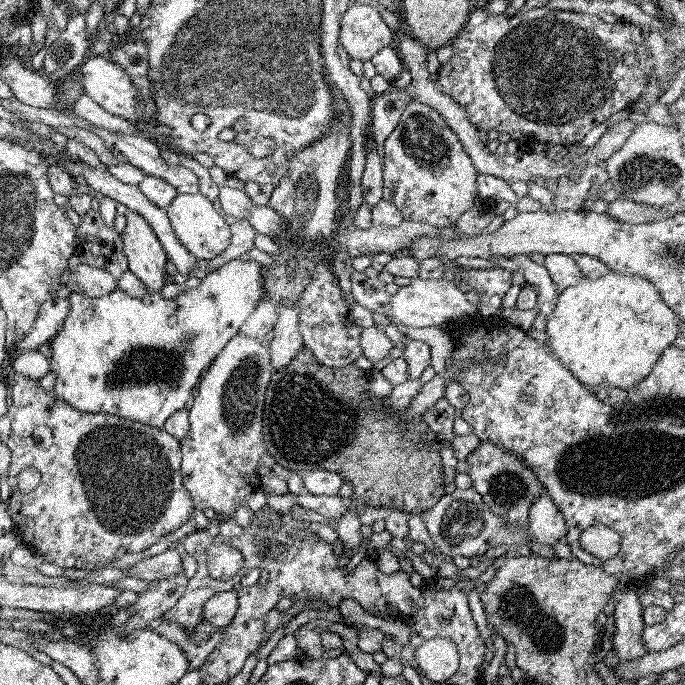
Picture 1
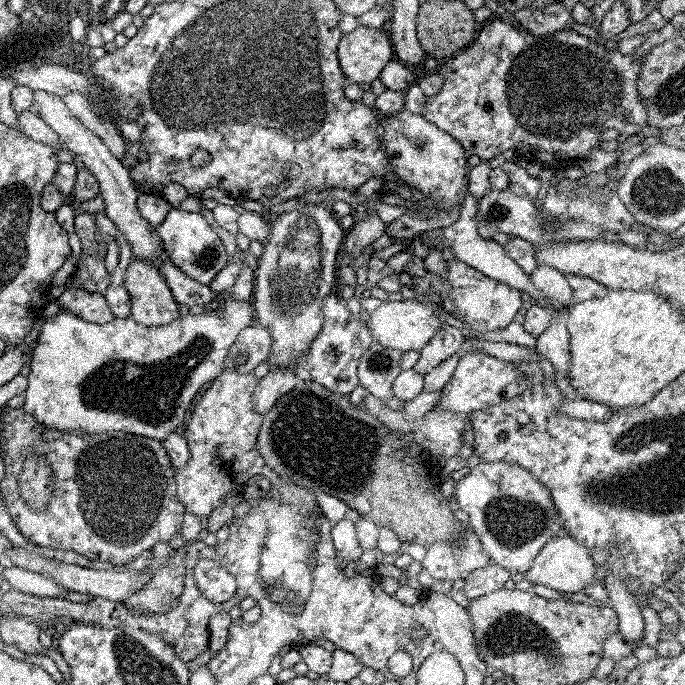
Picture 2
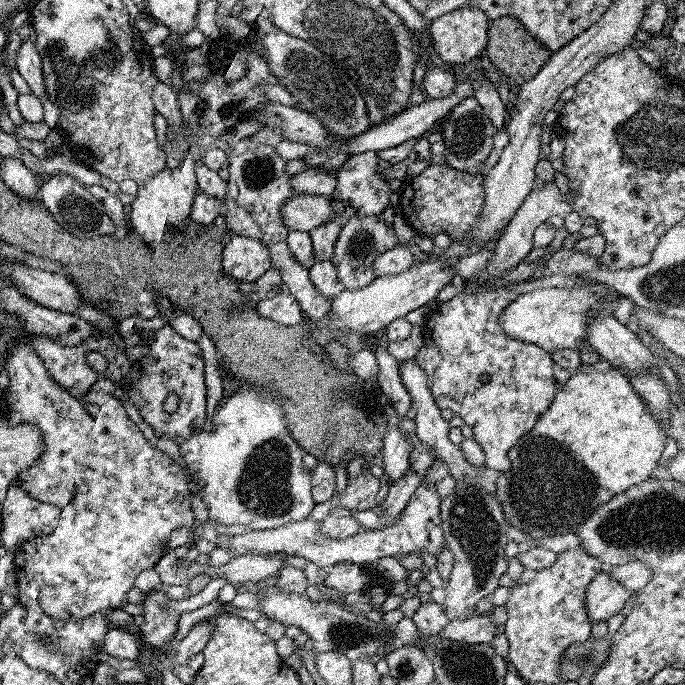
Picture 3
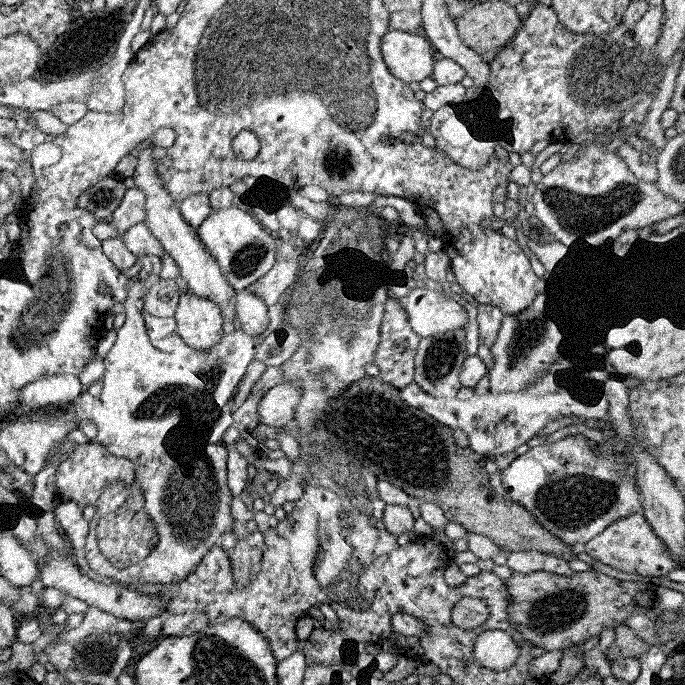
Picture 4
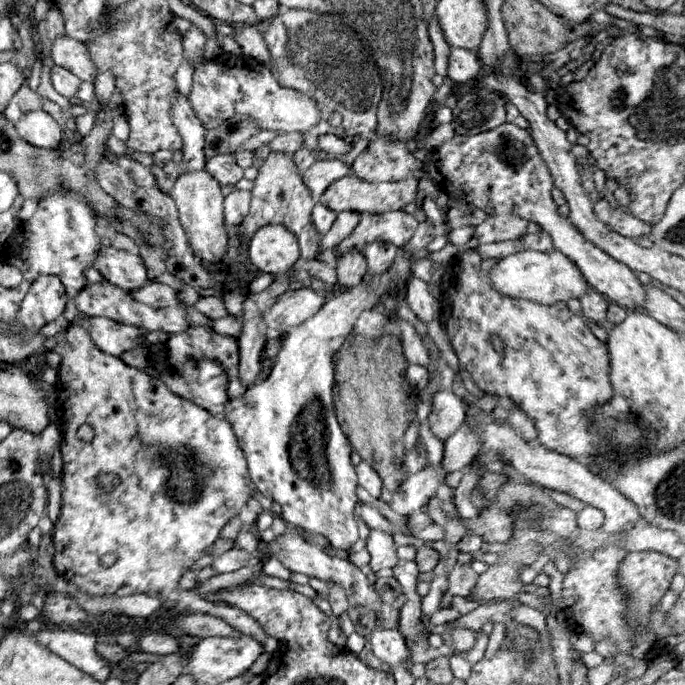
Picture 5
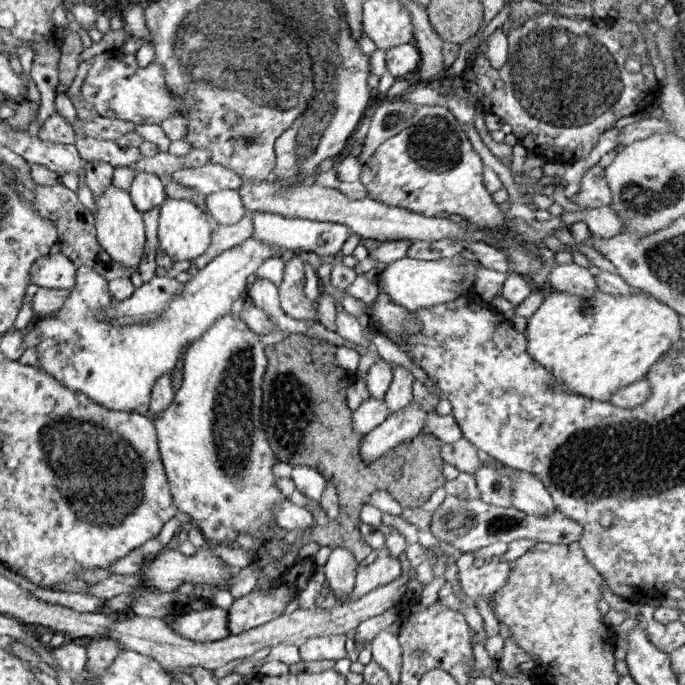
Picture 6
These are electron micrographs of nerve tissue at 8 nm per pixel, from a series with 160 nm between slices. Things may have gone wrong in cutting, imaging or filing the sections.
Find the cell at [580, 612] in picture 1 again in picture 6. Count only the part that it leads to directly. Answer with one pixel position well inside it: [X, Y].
[550, 602]

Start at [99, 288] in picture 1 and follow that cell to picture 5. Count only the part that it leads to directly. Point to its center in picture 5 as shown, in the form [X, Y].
[125, 270]

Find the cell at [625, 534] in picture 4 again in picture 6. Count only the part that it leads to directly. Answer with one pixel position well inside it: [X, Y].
[530, 495]

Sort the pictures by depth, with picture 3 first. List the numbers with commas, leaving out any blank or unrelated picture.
3, 5, 6, 1, 2, 4

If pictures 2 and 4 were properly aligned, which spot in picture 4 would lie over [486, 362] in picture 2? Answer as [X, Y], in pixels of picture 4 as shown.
[532, 350]

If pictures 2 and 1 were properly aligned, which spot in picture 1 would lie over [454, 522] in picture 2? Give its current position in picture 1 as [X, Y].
[452, 494]

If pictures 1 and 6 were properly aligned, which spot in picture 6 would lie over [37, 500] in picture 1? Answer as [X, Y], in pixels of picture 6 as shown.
[4, 490]

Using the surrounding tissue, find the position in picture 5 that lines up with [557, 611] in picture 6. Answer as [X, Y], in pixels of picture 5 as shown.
[632, 631]

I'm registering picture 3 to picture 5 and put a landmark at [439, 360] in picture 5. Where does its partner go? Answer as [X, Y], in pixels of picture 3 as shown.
[407, 390]

